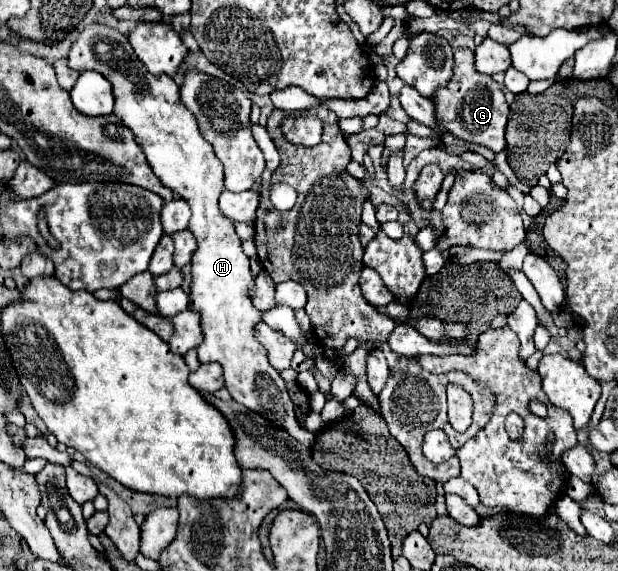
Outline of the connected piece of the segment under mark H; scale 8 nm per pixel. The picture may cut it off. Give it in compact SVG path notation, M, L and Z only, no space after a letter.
M90 24L88 28L84 28L84 32L78 36L78 40L74 42L74 46L70 50L68 64L76 72L96 70L110 80L110 84L114 86L114 112L116 112L116 116L122 118L124 124L134 132L136 144L146 154L154 174L162 180L162 184L168 186L170 190L174 190L174 194L178 194L180 198L184 198L190 204L192 218L188 222L188 228L198 242L198 248L192 254L192 262L190 262L190 266L192 266L190 308L200 314L200 326L204 332L204 342L198 346L198 360L200 362L220 362L224 368L224 386L236 402L244 404L248 410L264 414L264 418L268 418L276 426L288 430L288 434L292 434L292 438L296 438L298 442L302 442L304 446L310 448L314 444L314 434L300 428L296 414L294 414L294 404L292 404L288 390L286 390L286 382L270 366L268 356L266 356L266 348L256 338L256 326L262 322L262 312L252 304L252 296L248 294L254 288L254 276L250 272L250 260L242 250L242 240L236 234L234 220L226 218L218 206L218 198L224 192L222 166L220 166L220 160L216 158L212 146L202 138L198 124L196 124L196 118L182 104L180 88L176 86L176 82L172 78L152 76L146 70L146 66L138 62L128 38L124 34L120 34L118 30L112 30L112 28L102 26L102 24Z

